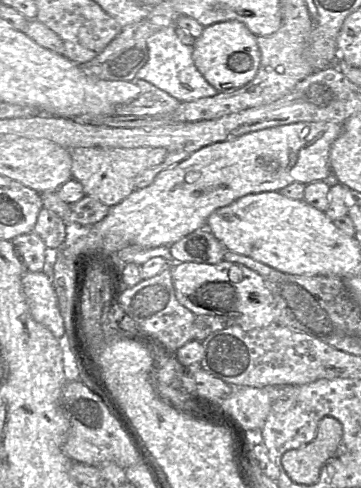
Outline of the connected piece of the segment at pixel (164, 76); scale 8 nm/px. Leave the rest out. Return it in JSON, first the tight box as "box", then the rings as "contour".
{"box":[135,25,218,102],"contour":[[[176,25],[165,27],[147,39],[148,60],[136,73],[135,79],[151,83],[180,102],[216,95],[218,91],[206,81],[194,65],[193,47],[183,44],[178,39],[175,28]]]}

